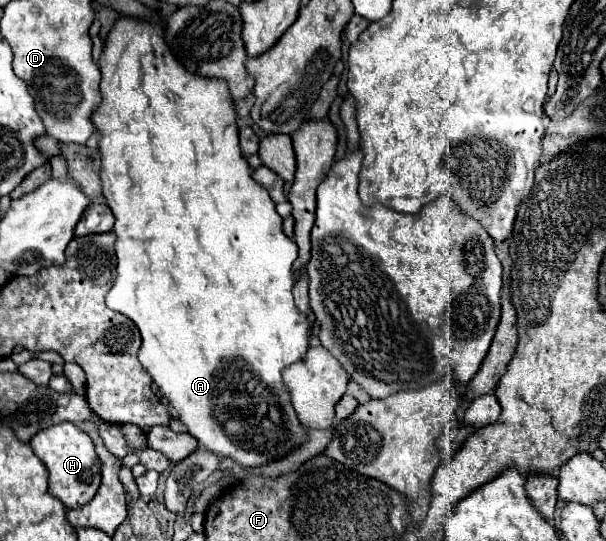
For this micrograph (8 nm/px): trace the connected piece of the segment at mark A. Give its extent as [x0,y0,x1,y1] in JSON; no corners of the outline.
[92,18,310,466]

